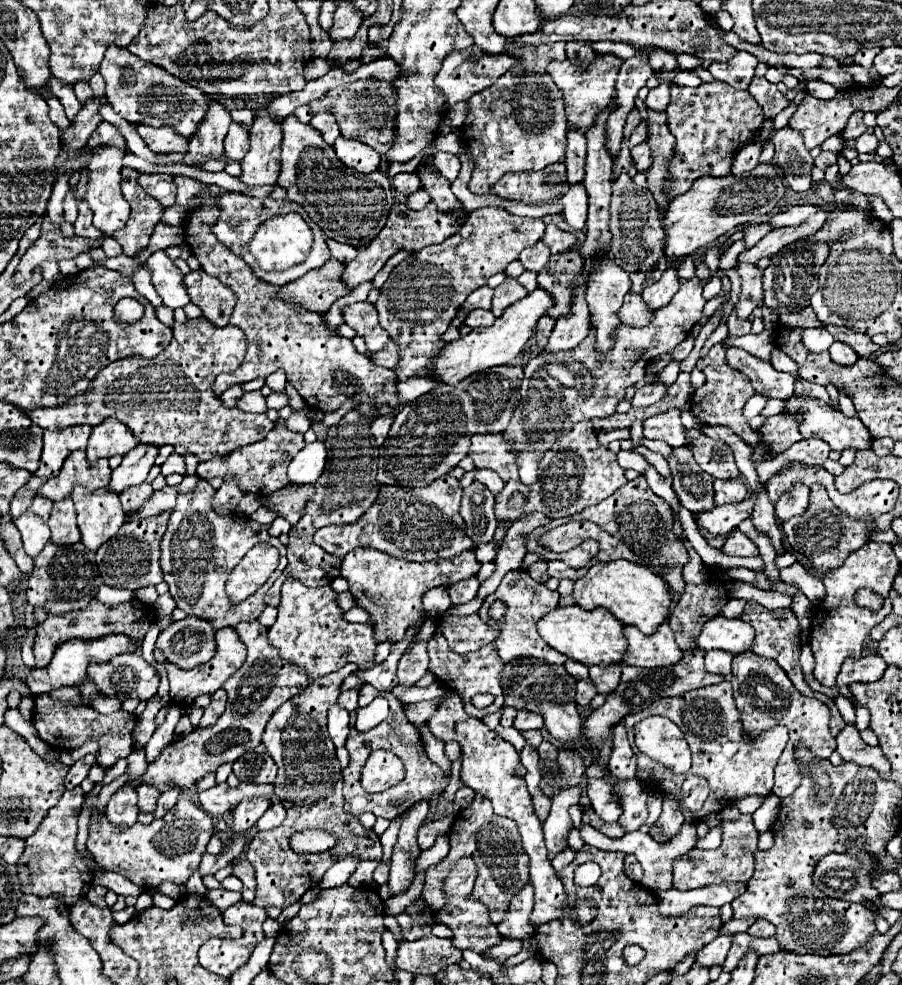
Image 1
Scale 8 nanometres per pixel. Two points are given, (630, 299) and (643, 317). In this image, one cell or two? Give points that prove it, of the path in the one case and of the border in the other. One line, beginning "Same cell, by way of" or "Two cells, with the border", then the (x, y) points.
Same cell, by way of (636, 307)

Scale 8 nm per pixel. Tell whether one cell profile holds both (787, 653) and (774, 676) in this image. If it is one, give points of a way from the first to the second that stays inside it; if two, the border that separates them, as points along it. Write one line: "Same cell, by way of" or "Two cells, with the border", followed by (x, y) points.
Two cells, with the border (751, 649), (757, 656), (762, 656), (762, 659), (771, 659), (774, 660), (774, 663), (779, 664), (793, 683), (793, 686), (801, 694), (808, 697)

